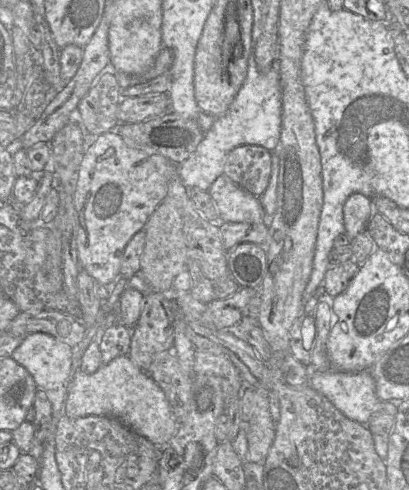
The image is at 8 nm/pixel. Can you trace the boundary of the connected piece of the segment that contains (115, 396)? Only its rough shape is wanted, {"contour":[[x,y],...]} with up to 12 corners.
{"contour":[[128,355],[77,370],[64,415],[111,416],[160,448],[177,429]]}

